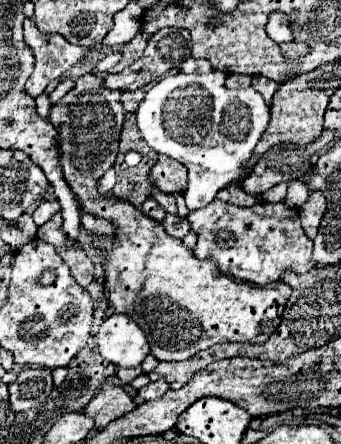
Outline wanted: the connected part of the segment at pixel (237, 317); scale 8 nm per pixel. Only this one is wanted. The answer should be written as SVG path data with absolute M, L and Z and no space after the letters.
M91 73L79 77L75 81L75 87L59 103L51 107L51 115L49 115L49 121L53 121L53 127L57 127L59 131L57 147L61 151L59 161L63 167L65 181L69 183L71 191L79 199L81 209L99 219L107 219L113 225L113 235L89 233L93 237L91 245L99 253L101 265L105 269L103 285L107 289L111 311L113 313L127 311L137 321L137 325L145 331L149 339L153 357L159 361L185 361L203 349L209 349L217 343L227 343L227 341L265 343L281 323L281 313L291 295L289 285L285 285L283 281L277 281L273 285L259 287L251 283L233 281L233 277L227 277L227 275L219 275L215 261L209 261L209 259L199 261L189 249L183 247L179 239L169 237L161 223L153 221L151 217L145 217L145 213L139 207L131 205L129 201L99 193L97 183L103 177L103 173L113 167L117 157L117 143L119 143L123 117L125 117L125 111L119 101L119 91L111 91L103 87L101 77Z

